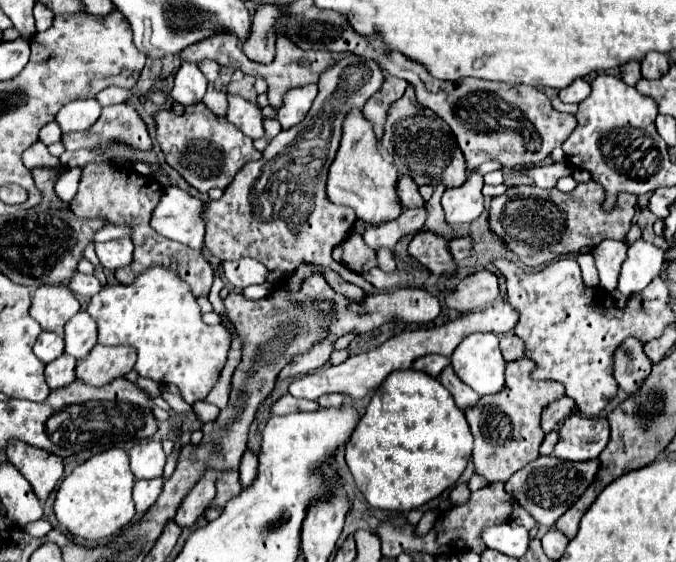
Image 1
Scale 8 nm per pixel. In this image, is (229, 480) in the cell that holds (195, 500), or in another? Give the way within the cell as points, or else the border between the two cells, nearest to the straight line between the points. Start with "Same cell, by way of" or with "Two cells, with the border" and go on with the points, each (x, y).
Two cells, with the border (203, 515), (203, 512), (209, 507), (209, 504), (213, 501), (214, 495), (216, 494), (216, 481), (219, 477), (220, 471)

